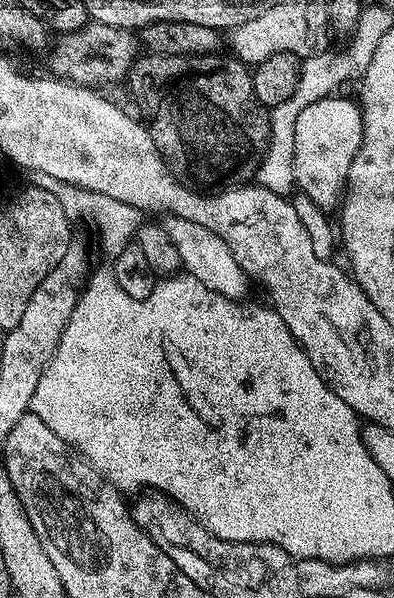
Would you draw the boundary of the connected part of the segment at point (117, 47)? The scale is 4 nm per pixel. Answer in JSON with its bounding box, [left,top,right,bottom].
[50,21,140,91]

